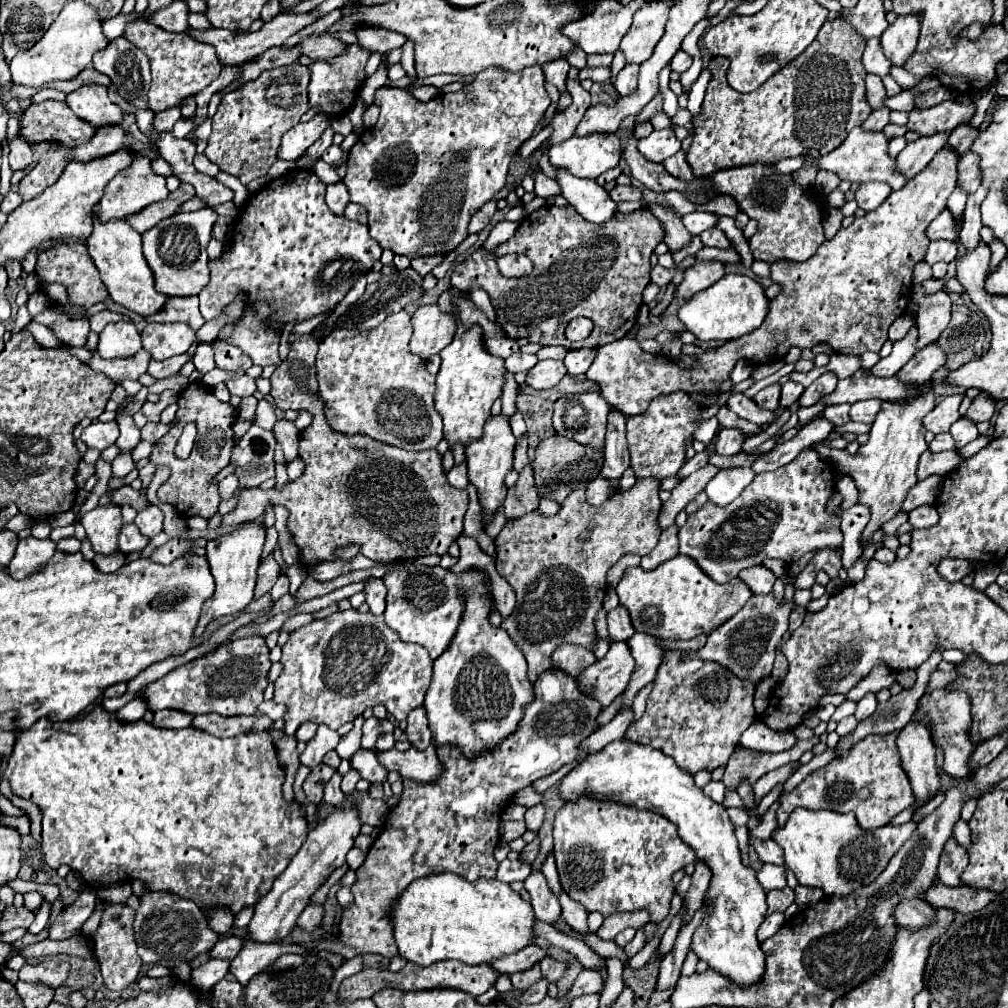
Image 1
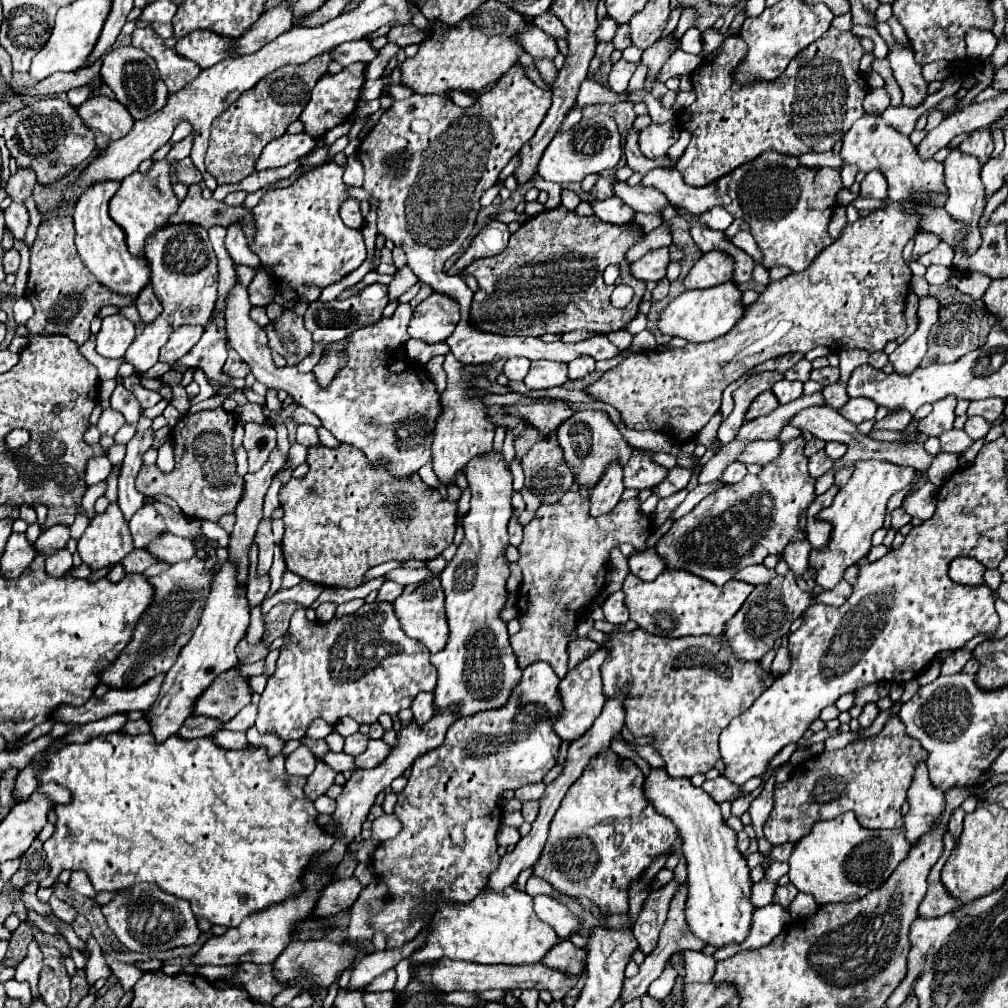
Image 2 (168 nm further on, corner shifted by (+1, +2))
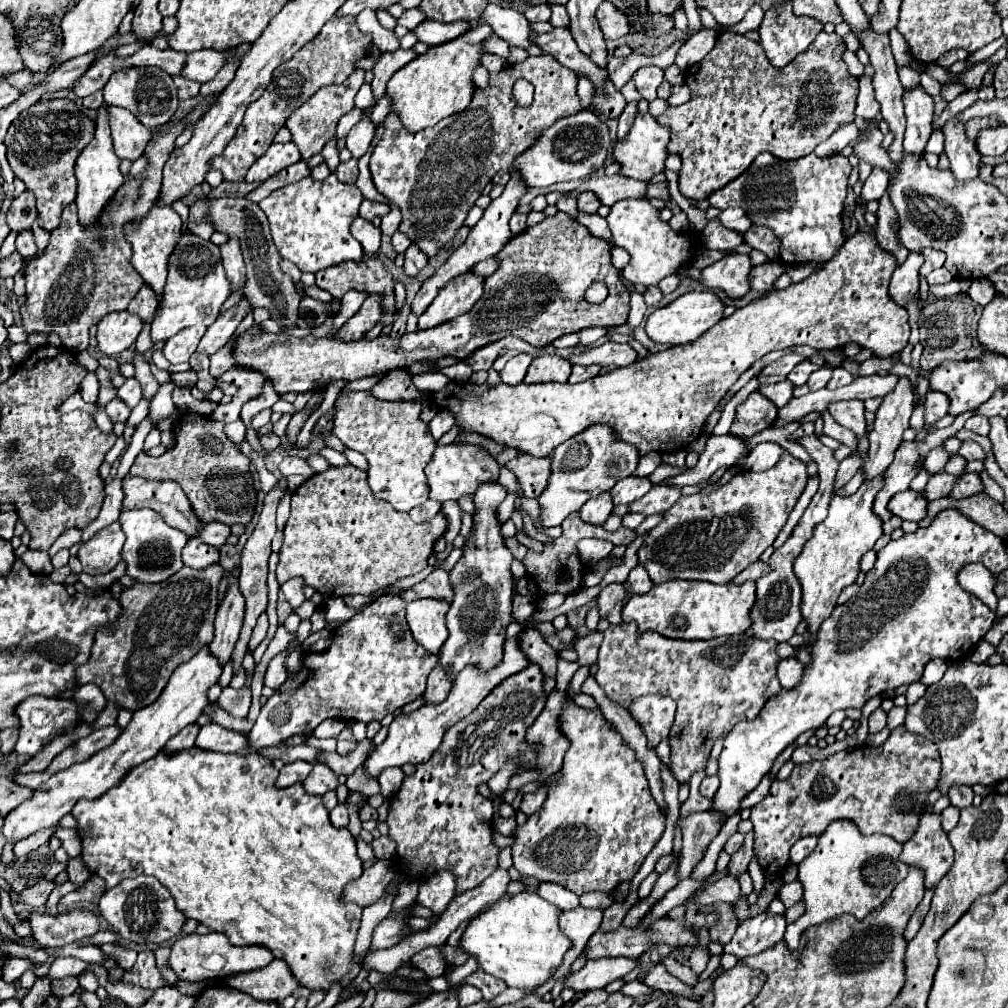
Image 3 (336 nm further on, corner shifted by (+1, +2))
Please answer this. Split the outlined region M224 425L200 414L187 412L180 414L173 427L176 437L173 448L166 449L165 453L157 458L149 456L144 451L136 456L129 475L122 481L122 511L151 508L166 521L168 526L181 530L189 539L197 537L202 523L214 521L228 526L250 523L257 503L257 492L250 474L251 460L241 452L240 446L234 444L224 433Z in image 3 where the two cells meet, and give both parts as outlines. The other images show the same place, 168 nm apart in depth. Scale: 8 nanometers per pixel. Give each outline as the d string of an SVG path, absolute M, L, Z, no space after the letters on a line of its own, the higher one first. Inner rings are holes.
M187 412L180 414L173 427L176 437L174 447L166 449L165 453L157 458L149 456L147 452L140 452L130 468L129 475L155 482L174 480L188 498L195 516L203 524L214 521L228 526L234 524L247 525L253 517L254 507L257 503L257 492L253 485L252 474L250 474L251 460L241 452L240 446L234 444L224 433L224 425L222 422L214 421L211 417L201 416L200 414Z
M126 475L122 481L122 488L122 511L137 508L151 508L166 521L168 526L181 530L182 533L186 534L187 538L191 539L197 537L197 533L200 532L203 522L200 522L199 518L195 516L188 498L186 498L182 488L180 488L179 484L174 482L174 480L155 482L133 475Z

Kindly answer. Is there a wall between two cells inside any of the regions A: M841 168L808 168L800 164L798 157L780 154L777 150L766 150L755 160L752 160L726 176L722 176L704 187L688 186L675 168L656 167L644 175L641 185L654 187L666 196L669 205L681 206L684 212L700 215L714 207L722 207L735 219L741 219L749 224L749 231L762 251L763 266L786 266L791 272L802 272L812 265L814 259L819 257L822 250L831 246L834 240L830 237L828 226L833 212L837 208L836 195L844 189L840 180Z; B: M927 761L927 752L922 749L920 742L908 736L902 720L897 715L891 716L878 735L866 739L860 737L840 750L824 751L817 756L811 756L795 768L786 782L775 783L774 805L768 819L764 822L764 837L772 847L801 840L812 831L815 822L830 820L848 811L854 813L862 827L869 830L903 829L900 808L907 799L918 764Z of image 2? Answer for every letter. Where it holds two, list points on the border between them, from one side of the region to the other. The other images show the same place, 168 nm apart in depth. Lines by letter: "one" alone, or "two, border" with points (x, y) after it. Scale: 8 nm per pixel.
A: one
B: one

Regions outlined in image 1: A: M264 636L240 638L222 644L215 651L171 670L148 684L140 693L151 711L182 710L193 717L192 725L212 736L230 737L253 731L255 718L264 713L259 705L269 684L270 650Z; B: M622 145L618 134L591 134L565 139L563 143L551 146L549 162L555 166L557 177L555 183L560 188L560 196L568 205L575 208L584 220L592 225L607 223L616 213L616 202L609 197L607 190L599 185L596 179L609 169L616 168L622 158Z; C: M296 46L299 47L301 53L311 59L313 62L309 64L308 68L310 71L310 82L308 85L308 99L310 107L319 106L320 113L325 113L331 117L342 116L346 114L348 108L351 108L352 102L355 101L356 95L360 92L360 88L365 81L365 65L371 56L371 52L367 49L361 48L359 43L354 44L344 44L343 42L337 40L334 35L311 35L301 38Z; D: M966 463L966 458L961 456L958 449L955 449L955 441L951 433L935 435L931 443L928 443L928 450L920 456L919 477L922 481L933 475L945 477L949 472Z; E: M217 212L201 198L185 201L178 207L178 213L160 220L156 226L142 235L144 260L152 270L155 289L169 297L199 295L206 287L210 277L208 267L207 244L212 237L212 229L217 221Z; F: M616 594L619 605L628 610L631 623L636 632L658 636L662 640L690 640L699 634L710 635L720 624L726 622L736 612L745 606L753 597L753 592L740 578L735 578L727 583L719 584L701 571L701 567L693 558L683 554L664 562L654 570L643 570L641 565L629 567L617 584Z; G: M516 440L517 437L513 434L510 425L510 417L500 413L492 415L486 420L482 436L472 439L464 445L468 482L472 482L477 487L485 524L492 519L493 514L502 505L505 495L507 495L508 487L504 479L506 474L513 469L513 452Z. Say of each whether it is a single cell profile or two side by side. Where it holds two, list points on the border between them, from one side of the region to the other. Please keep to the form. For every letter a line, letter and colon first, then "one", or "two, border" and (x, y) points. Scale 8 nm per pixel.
A: two, border (193, 717), (210, 712), (216, 712), (220, 715), (248, 714), (255, 717)
B: two, border (556, 167), (566, 167), (574, 175), (595, 179)
C: two, border (347, 44), (341, 52), (328, 59), (316, 58), (313, 60)
D: two, border (954, 449), (947, 449), (937, 453), (928, 450)
E: two, border (206, 207), (201, 207), (195, 211), (178, 213)
F: one
G: one

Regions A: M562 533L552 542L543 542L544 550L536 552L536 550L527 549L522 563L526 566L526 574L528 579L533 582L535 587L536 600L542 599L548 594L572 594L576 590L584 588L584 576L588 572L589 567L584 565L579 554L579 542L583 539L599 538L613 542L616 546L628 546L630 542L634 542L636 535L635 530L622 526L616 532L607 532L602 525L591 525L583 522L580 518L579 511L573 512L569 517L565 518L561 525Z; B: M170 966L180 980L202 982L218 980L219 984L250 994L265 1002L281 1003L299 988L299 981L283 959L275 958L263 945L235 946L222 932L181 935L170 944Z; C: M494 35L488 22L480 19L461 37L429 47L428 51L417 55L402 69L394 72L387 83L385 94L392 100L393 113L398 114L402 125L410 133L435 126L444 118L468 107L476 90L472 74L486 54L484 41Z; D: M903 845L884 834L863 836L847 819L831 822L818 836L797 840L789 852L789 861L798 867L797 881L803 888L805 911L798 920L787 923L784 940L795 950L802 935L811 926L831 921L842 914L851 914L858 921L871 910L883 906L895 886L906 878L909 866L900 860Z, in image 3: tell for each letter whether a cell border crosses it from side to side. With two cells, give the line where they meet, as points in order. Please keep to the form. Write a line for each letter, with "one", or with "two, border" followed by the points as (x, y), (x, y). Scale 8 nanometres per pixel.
A: one
B: two, border (275, 959), (272, 959), (258, 969), (231, 974), (219, 980)
C: one
D: two, border (818, 837), (813, 849), (797, 865)

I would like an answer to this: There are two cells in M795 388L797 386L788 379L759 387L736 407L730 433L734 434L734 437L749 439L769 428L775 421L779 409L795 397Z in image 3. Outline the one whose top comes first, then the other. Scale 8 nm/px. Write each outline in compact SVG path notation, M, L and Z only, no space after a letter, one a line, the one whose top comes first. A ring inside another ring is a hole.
M788 379L782 380L775 384L765 384L758 388L758 391L769 398L771 402L779 409L782 409L783 406L786 406L794 398L794 389L797 386L794 383L790 382Z
M758 390L749 394L736 407L735 418L730 430L734 437L751 438L754 434L770 427L778 415L779 408Z

